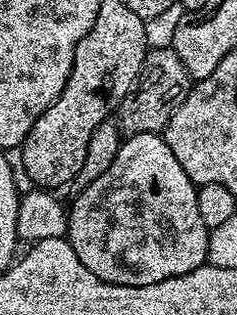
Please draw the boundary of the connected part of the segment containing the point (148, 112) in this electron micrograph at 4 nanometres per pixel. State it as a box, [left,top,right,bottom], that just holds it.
[117,48,192,136]

